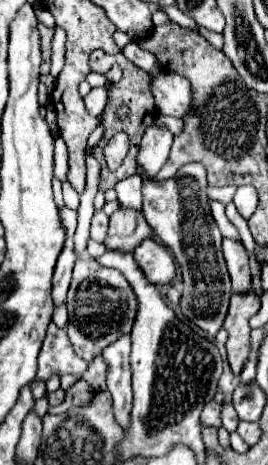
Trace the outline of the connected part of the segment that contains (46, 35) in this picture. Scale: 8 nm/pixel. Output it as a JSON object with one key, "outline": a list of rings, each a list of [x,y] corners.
{"outline":[[[39,24],[39,34],[41,34],[41,52],[43,52],[43,64],[41,64],[41,72],[49,72],[51,68],[51,40],[53,40],[53,28],[47,28],[43,24]]]}

